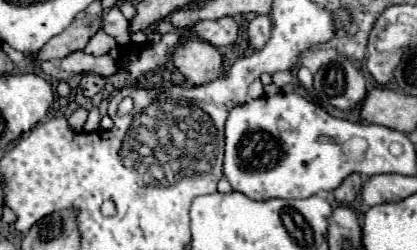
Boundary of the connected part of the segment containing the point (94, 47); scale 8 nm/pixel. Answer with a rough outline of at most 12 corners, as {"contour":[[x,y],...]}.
{"contour":[[104,30],[92,36],[84,52],[90,56],[108,54],[118,46]]}

